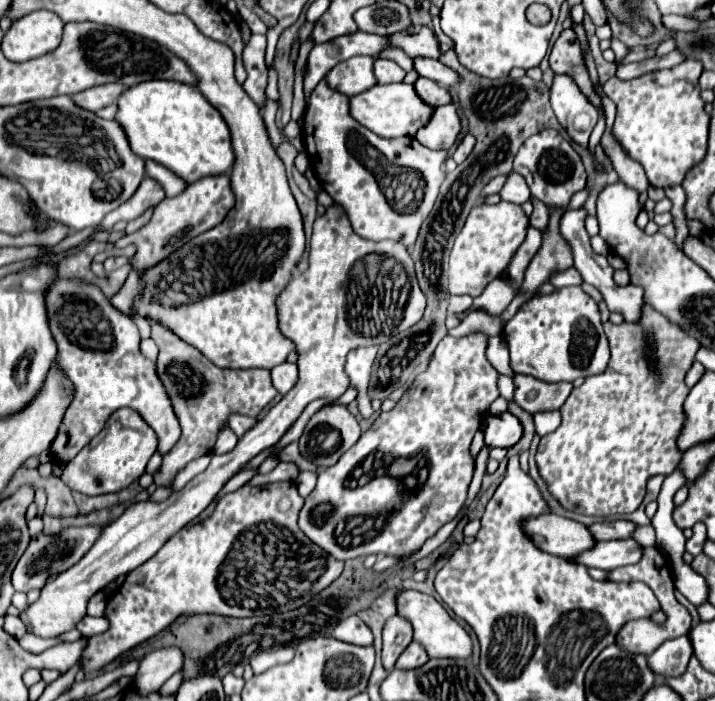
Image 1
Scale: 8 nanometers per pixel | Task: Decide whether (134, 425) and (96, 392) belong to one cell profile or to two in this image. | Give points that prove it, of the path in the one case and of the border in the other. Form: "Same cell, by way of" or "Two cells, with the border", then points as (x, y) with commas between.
Two cells, with the border (80, 451), (101, 433), (105, 428), (106, 422), (116, 410), (125, 407), (136, 410), (154, 429), (158, 441), (157, 451)

